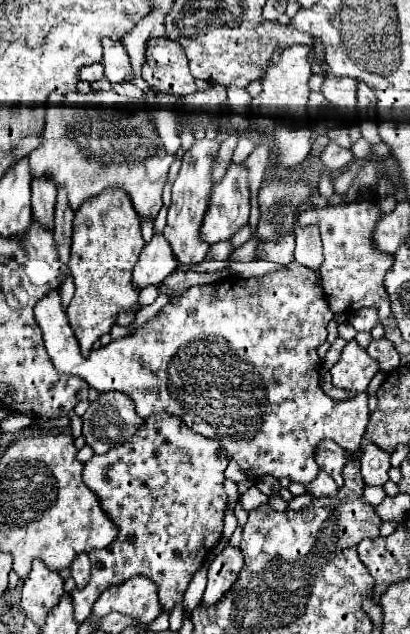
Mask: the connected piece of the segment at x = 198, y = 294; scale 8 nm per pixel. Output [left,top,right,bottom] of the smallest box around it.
[35,261,367,485]

